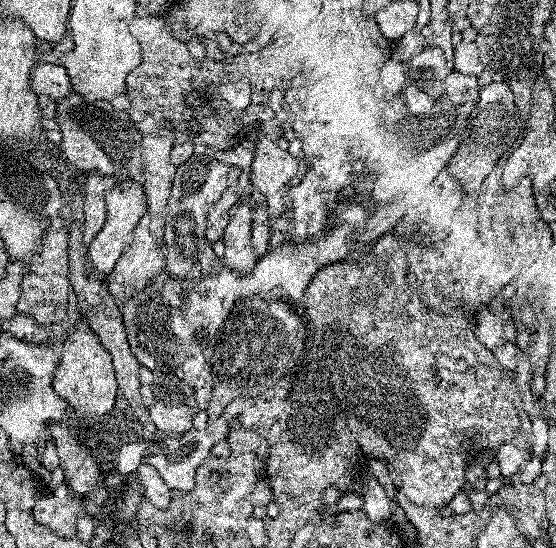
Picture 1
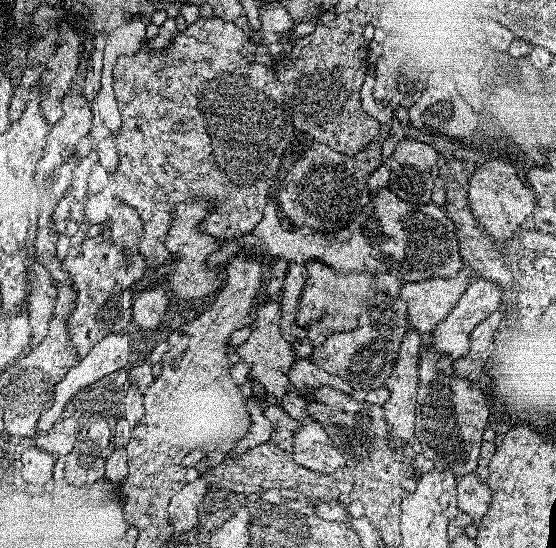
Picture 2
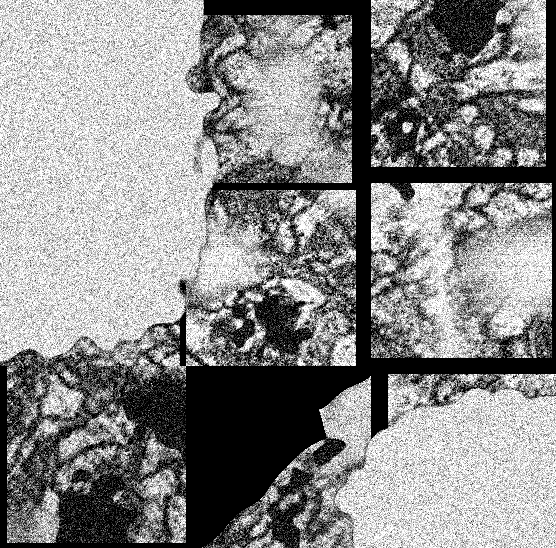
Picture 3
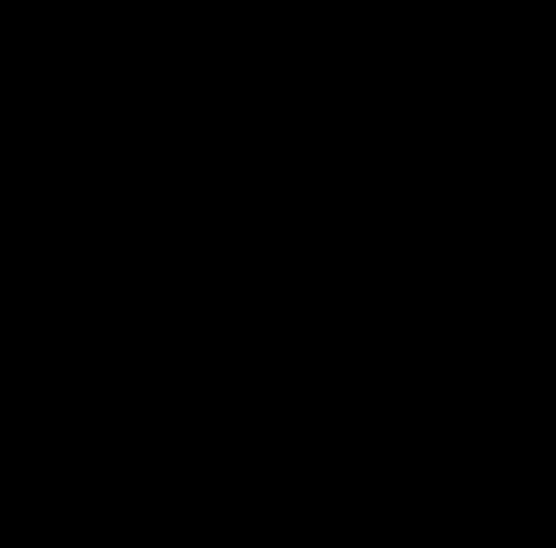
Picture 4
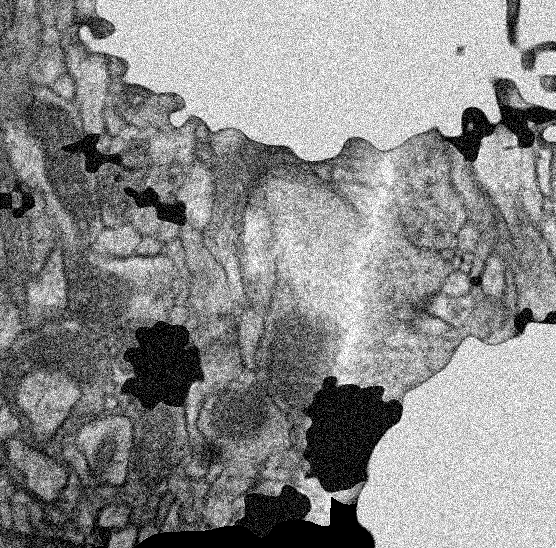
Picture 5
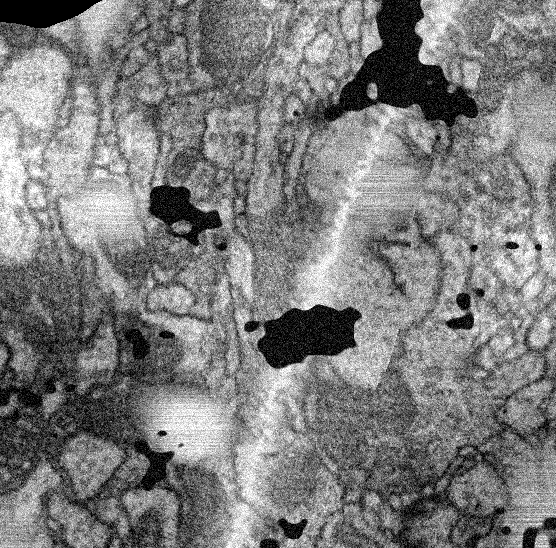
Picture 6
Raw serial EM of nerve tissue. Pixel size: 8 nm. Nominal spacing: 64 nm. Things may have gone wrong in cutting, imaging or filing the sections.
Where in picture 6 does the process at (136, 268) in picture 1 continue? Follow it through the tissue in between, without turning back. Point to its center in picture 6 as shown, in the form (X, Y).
(175, 297)

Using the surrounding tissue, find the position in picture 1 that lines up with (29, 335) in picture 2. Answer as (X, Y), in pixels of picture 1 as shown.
(501, 175)

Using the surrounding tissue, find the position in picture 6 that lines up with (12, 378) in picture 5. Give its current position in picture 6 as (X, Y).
(56, 437)

